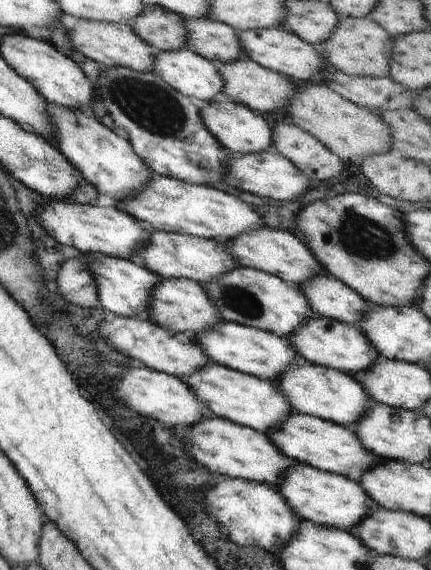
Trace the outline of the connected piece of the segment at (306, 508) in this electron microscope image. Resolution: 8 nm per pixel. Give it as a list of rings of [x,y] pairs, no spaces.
[[[295,463],[283,473],[279,493],[285,501],[293,507],[300,520],[308,520],[322,527],[353,532],[361,519],[369,517],[369,509],[373,502],[369,499],[367,491],[357,483],[355,477],[341,477],[303,463]]]

